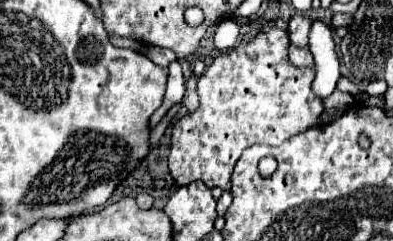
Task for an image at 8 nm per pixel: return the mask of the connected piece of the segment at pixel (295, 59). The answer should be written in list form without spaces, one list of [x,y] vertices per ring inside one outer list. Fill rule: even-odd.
[[[290,46],[290,62],[292,62],[294,66],[300,66],[300,68],[314,68],[312,52],[310,52],[308,48]]]

